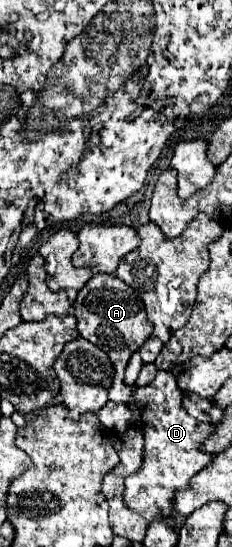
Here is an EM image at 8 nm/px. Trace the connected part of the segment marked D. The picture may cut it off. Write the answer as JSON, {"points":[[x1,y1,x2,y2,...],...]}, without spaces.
{"points":[[159,371,157,377,149,385,139,387,133,393,133,401,127,403,135,423,143,429,145,447,139,471,125,479,125,503,129,509,145,517,147,523,163,521,175,529,185,523,185,517,173,509,175,489,185,489,189,479,213,459,213,455,201,451,201,445,215,429,215,425,193,419,183,409,181,399,183,391,177,387,175,377,169,371]]}

